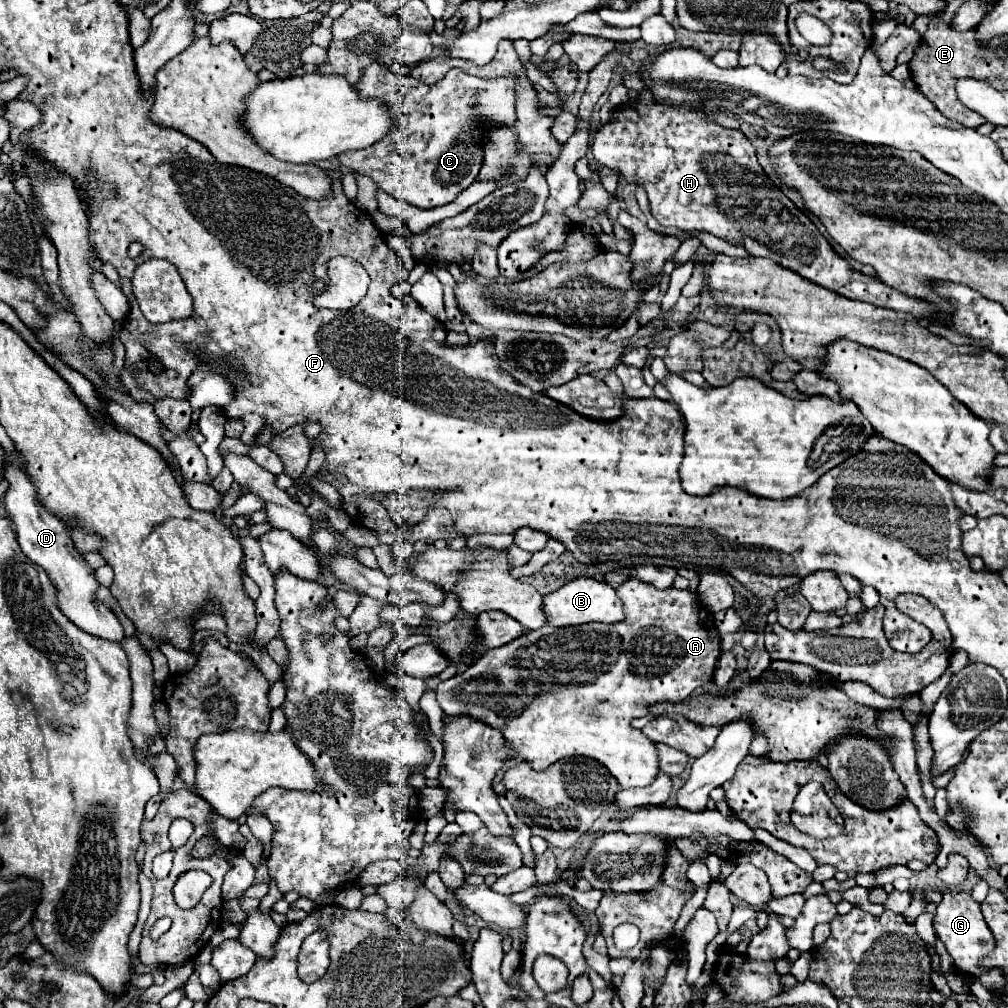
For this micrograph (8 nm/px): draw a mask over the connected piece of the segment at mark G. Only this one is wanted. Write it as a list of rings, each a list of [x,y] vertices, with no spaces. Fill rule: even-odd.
[[[944,890],[942,892],[942,902],[938,904],[938,908],[934,912],[934,930],[942,938],[942,942],[946,944],[950,956],[954,958],[956,970],[960,970],[964,974],[980,976],[982,986],[988,990],[1004,990],[1006,988],[1006,982],[1004,982],[1002,972],[998,968],[984,970],[980,966],[982,958],[986,958],[992,952],[994,938],[992,938],[990,928],[984,922],[980,906],[972,900],[970,892],[964,892],[964,890]]]

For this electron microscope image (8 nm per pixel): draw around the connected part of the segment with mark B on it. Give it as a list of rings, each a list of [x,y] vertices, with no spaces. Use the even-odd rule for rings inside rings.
[[[578,576],[570,580],[560,590],[544,596],[544,610],[550,626],[578,626],[586,622],[622,622],[622,602],[616,594],[616,588],[608,582],[600,582],[592,576]]]

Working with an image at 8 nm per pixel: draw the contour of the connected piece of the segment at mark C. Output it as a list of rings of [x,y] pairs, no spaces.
[[[372,64],[362,74],[358,90],[364,98],[376,96],[390,104],[396,126],[382,142],[338,156],[340,164],[370,176],[378,188],[418,208],[448,204],[476,180],[482,166],[482,152],[480,144],[468,138],[470,120],[478,116],[496,124],[510,124],[516,118],[514,78],[482,80],[460,68],[448,70],[436,84],[426,84],[412,76],[398,76],[380,64]]]

